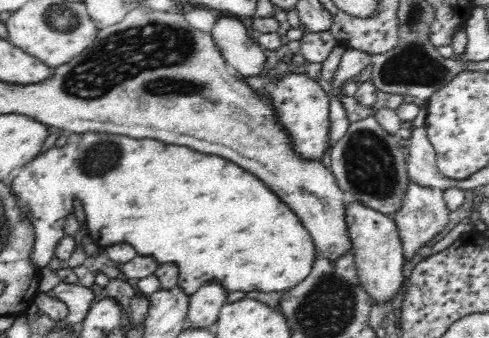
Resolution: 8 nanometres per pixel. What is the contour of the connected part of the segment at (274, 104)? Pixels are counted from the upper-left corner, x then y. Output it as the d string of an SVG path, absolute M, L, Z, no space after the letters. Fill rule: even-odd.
M284 72L282 76L278 76L276 80L266 80L262 78L262 74L256 76L242 77L237 74L239 79L250 87L250 90L261 100L266 100L266 103L271 107L273 112L273 120L277 125L287 133L290 147L292 151L302 161L314 163L321 162L328 152L331 152L333 145L332 137L330 137L330 107L329 96L316 79L306 76L306 74L296 74L296 72Z

